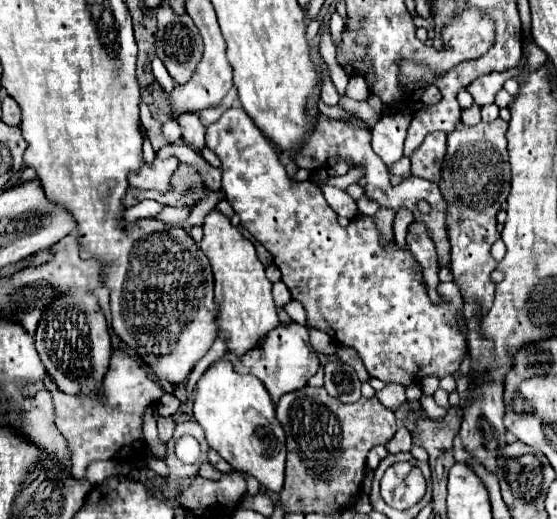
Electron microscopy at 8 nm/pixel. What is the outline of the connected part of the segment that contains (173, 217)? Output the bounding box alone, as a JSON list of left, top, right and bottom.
[155,207,191,223]

